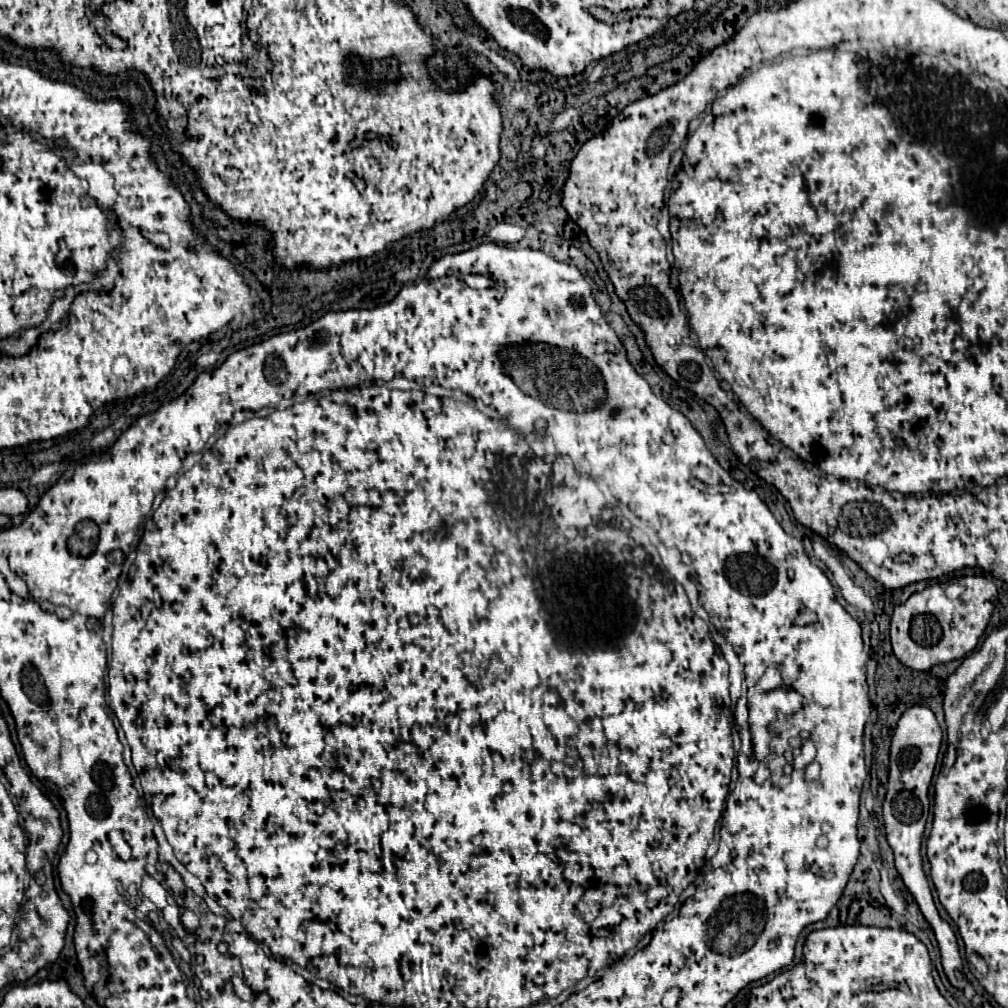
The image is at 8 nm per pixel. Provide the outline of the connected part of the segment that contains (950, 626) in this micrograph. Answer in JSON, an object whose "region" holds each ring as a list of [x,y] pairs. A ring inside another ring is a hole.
{"region":[[[987,575],[955,577],[950,582],[934,584],[912,594],[904,604],[896,606],[892,614],[890,638],[896,658],[912,670],[930,670],[932,666],[970,654],[988,626],[996,598],[998,592],[993,578]],[[951,583],[964,586],[964,592],[956,600],[950,600],[945,594],[946,587]]]}

